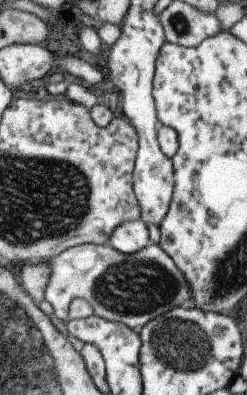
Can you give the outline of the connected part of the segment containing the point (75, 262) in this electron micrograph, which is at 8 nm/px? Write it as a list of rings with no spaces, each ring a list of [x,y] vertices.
[[[110,243],[80,244],[48,259],[50,277],[44,299],[52,305],[58,319],[68,322],[69,305],[74,299],[84,299],[94,309],[94,315],[106,321],[124,323],[130,329],[140,329],[175,307],[189,304],[192,291],[184,273],[159,246],[149,243],[144,249],[126,255],[116,251]]]

